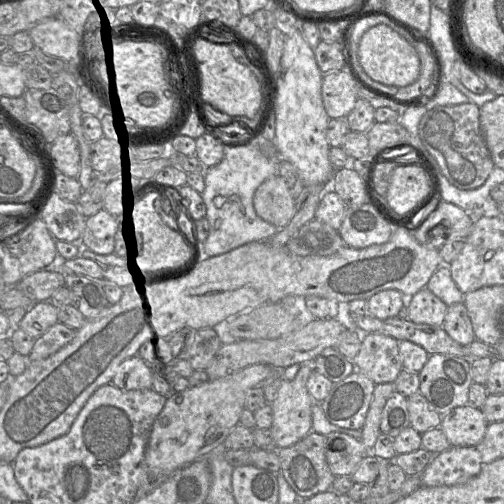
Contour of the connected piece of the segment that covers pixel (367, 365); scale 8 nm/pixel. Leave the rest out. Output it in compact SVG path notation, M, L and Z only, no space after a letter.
M364 333L353 363L375 384L393 383L403 369L398 340L381 333Z

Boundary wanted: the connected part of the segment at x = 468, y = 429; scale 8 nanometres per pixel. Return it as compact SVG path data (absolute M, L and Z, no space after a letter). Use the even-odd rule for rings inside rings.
M465 405L442 415L439 427L451 446L475 446L483 440L488 424L480 408Z

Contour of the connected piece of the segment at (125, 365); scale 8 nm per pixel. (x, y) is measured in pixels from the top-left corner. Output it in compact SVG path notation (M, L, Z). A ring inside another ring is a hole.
M135 355L118 366L110 384L125 391L148 390L151 389L152 371Z

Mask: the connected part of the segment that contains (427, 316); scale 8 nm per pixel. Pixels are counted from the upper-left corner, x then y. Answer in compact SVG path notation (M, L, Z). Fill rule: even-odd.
M427 288L412 295L406 318L417 324L442 327L448 306Z

